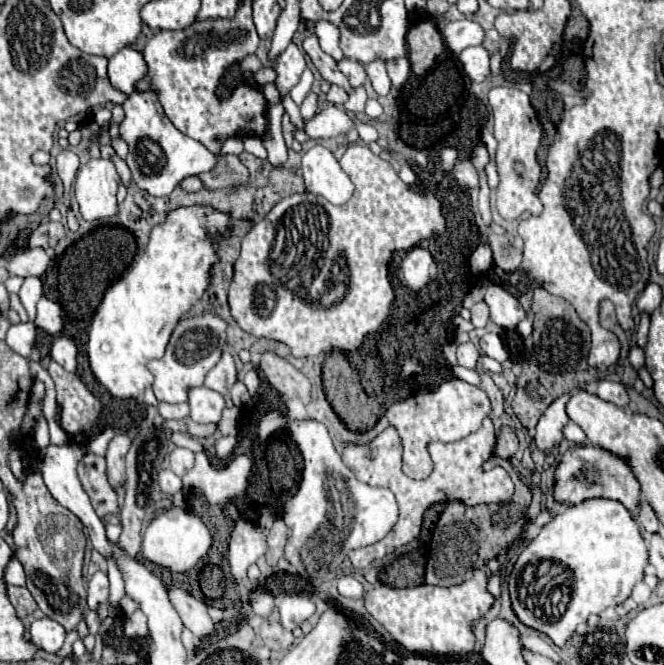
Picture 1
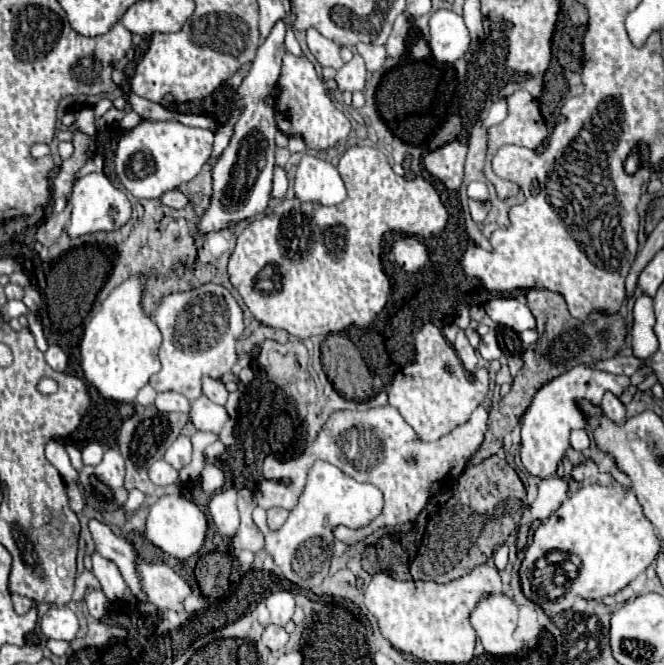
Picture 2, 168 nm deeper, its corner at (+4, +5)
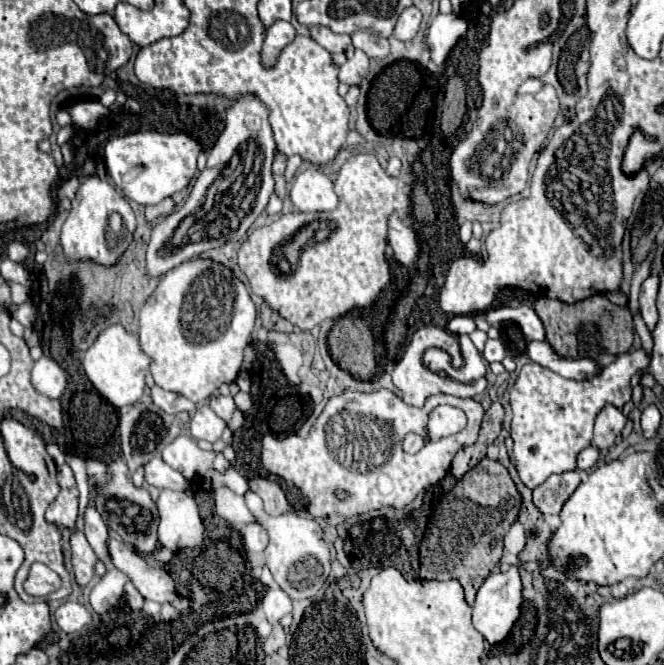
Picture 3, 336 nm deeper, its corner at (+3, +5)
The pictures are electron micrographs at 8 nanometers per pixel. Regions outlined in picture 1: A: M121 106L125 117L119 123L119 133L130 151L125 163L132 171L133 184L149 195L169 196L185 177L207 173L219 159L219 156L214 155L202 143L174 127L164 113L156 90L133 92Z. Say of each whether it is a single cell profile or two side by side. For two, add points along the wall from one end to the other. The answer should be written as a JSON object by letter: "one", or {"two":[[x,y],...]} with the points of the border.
{"A":"one"}

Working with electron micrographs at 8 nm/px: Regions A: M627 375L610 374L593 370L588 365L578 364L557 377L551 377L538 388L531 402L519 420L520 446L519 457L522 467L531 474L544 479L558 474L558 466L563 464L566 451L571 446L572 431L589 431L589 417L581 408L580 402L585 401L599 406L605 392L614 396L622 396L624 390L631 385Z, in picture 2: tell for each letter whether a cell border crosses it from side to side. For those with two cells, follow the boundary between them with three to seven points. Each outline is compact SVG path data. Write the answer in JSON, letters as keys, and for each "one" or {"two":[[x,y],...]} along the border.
{"A":"one"}

